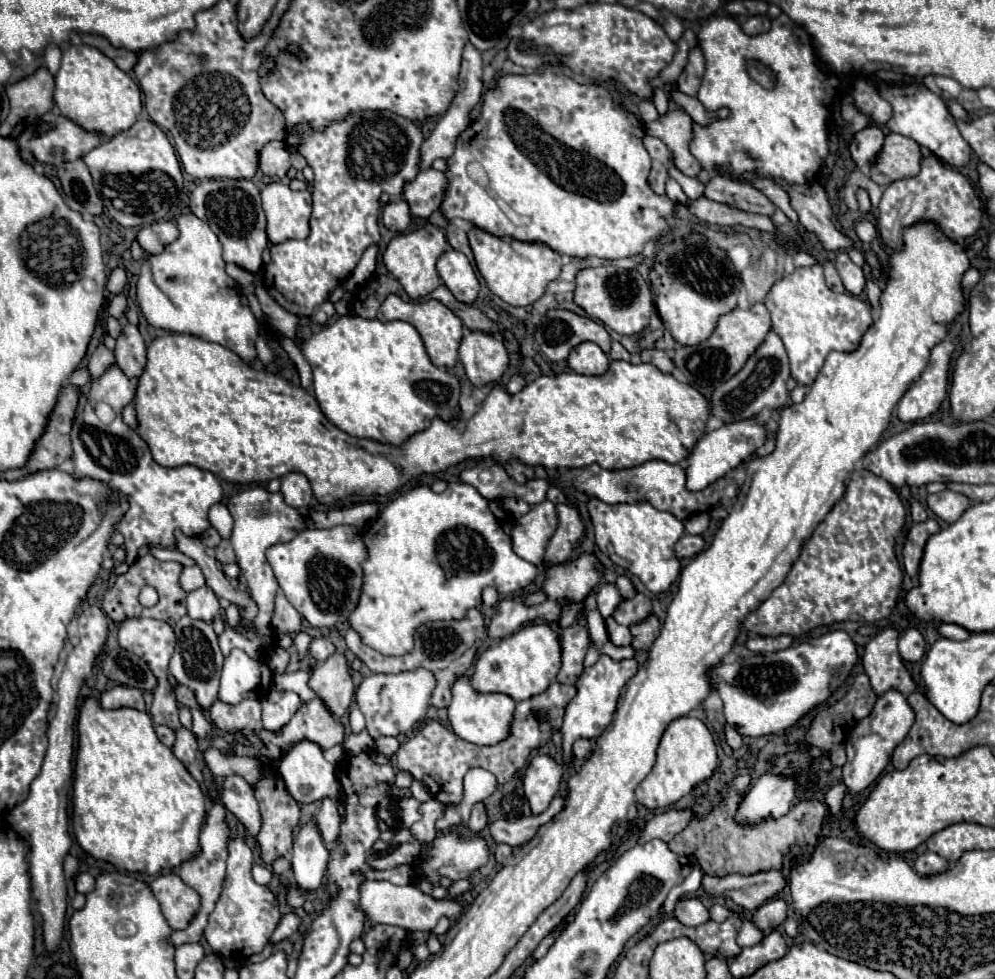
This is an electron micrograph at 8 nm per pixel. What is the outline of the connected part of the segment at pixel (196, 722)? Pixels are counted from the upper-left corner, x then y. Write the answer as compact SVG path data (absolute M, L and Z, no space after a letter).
M193 711L193 727L191 727L191 731L197 737L203 737L203 739L213 737L213 725L211 725L211 721L205 719L205 715L201 711Z

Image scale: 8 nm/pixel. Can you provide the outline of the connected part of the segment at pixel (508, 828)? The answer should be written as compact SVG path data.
M555 797L549 805L549 809L541 815L517 819L517 821L495 821L495 823L491 823L491 835L497 843L507 843L511 847L521 847L529 839L533 839L537 829L541 825L549 823L561 811L563 805L565 805L565 797Z

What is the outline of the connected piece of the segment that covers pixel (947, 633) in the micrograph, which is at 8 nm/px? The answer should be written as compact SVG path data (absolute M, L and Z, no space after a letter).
M939 623L939 625L937 625L937 633L939 633L941 637L957 639L957 641L967 639L970 635L970 632L967 631L967 629L963 629L961 625L955 625L955 623Z

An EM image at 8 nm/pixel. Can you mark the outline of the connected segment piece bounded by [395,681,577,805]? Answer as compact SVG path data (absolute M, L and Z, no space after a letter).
M555 681L541 695L517 703L515 719L511 725L511 737L493 747L479 747L479 745L467 743L455 733L451 733L449 729L445 729L441 723L429 721L413 739L409 739L405 745L399 747L395 755L397 767L409 771L415 779L423 781L429 793L441 799L441 803L445 805L459 803L463 795L463 777L471 767L483 767L491 771L499 783L509 781L515 775L515 771L519 771L527 763L527 757L531 755L531 751L543 747L553 735L553 731L561 727L565 707L573 699L575 693L577 689L573 685L563 685Z

